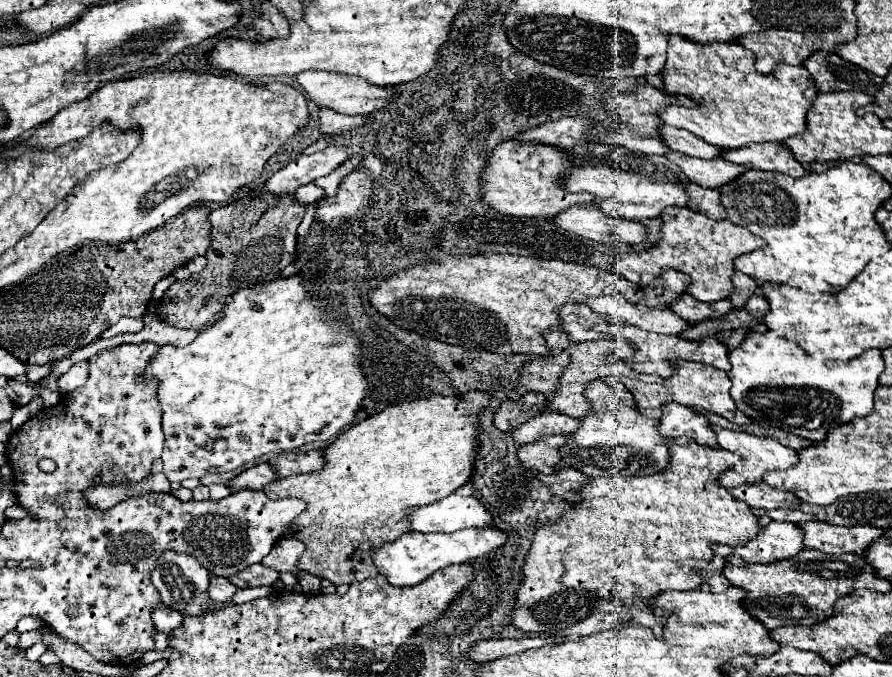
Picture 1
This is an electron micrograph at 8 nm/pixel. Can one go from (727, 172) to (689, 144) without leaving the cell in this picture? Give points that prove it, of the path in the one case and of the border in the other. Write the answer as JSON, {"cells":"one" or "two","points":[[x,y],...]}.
{"cells":"two","points":[[671,150],[679,151],[680,153],[684,153],[684,155],[689,155],[690,157],[697,157],[700,159],[710,160],[723,158]]}

